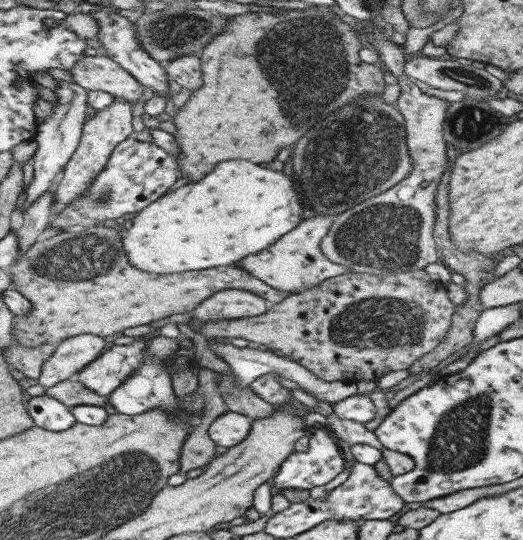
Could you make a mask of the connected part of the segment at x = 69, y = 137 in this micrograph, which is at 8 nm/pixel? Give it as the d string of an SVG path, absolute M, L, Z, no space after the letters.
M56 80L58 87L56 88L57 99L50 117L43 121L36 133L36 140L39 144L39 149L33 158L35 169L34 177L27 187L27 198L21 213L26 212L33 204L36 204L40 197L55 189L56 184L62 179L65 168L71 163L74 153L78 150L83 135L83 129L88 117L91 116L91 108L89 105L88 90L75 81L67 83L66 81Z

